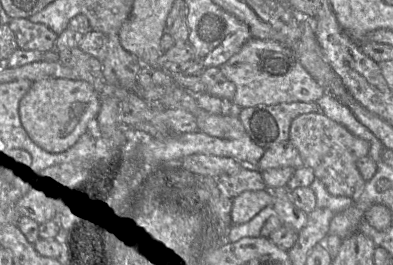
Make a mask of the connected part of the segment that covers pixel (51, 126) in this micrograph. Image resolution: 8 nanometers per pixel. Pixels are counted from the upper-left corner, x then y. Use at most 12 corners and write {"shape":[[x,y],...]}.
{"shape":[[84,80],[32,83],[19,113],[50,153],[73,146],[100,110]]}

